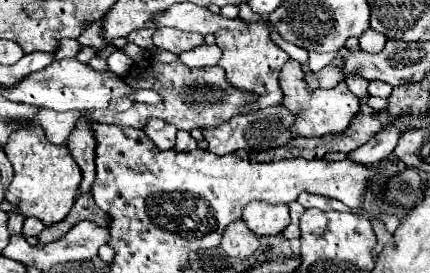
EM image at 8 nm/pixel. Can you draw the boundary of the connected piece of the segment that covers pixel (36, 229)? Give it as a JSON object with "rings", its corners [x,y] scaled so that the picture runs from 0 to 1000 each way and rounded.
{"rings":[[[70,795],[70,802],[60,802],[60,810],[56,810],[51,861],[60,861],[60,868],[65,868],[65,861],[79,861],[79,868],[84,868],[98,839],[102,839],[102,817],[98,817],[93,802],[74,802],[74,795]]]}

